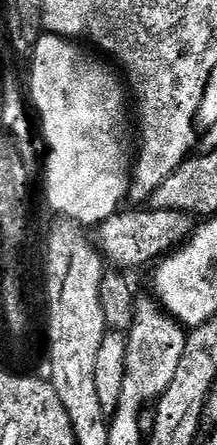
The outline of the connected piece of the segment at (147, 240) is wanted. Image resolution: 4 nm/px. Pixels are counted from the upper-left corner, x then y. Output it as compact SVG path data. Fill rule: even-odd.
M121 209L116 214L107 217L96 228L95 242L106 264L117 269L129 269L125 267L141 267L144 263L152 264L176 251L182 243L189 240L195 230L194 216L182 211L158 211L148 209L133 209L126 211Z

